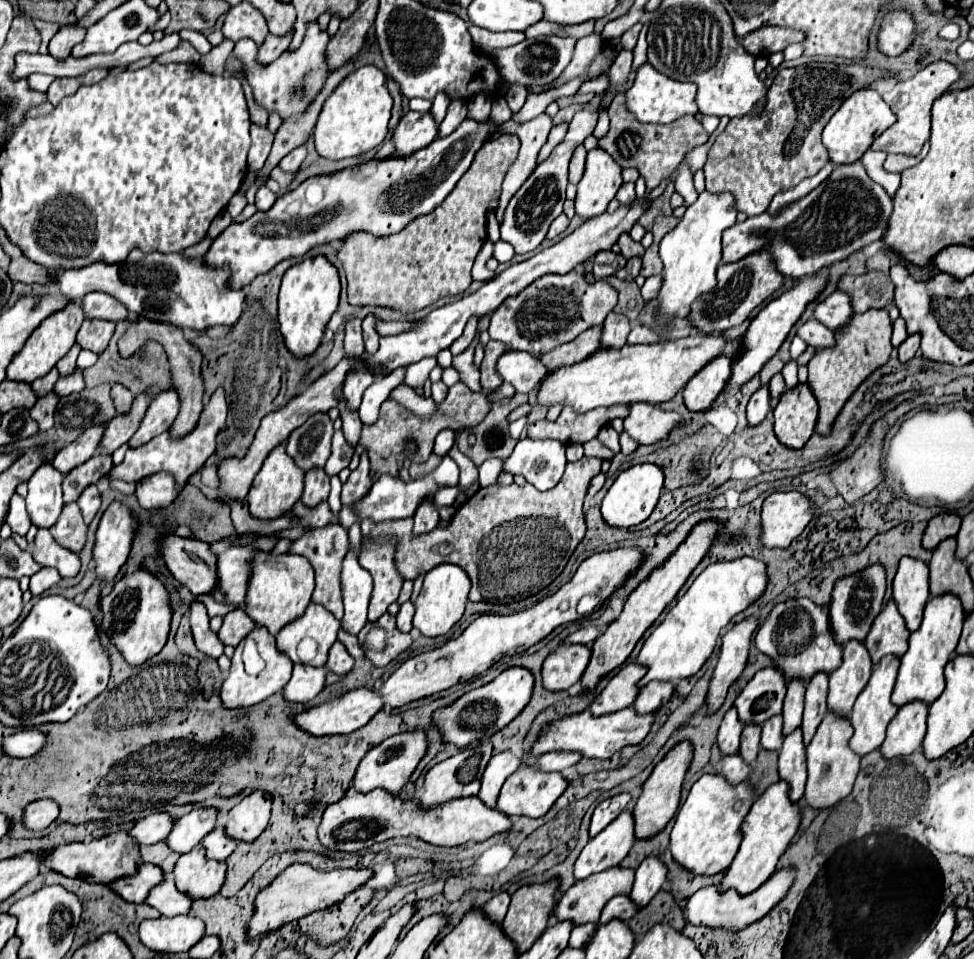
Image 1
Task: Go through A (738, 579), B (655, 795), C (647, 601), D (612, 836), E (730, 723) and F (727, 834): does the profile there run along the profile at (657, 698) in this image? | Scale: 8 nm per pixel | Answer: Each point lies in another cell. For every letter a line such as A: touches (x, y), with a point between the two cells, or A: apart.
A: touches (660, 680)
B: apart
C: apart
D: apart
E: apart
F: apart

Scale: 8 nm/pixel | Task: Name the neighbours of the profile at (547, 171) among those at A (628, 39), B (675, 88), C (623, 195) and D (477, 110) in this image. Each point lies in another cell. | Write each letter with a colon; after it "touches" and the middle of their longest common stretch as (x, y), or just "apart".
A: touches (637, 38)
B: touches (635, 77)
C: apart
D: apart

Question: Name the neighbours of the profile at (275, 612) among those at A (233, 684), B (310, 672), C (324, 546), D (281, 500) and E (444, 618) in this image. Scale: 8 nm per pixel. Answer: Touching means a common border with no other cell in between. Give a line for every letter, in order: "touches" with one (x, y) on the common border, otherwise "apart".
A: touches (267, 630)
B: apart
C: touches (311, 568)
D: apart
E: apart

